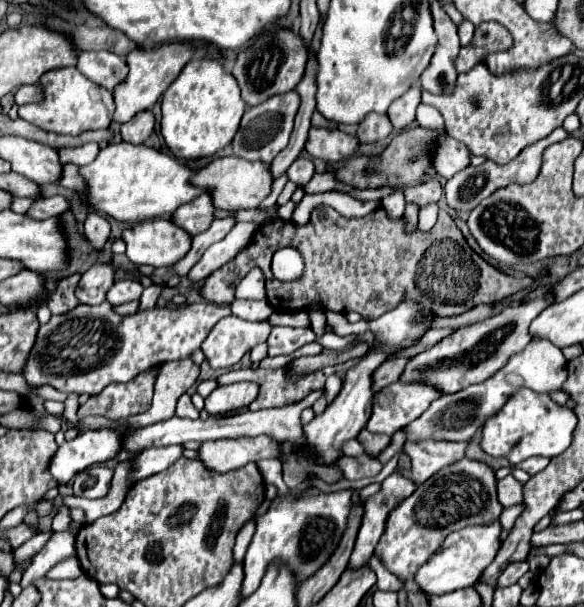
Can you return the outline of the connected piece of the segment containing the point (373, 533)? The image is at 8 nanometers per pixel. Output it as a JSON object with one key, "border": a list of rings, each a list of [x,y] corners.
{"border":[[[393,473],[381,483],[379,493],[365,499],[365,515],[361,521],[361,529],[355,541],[355,549],[353,549],[349,567],[361,567],[369,561],[379,537],[385,531],[389,513],[401,501],[405,501],[415,491],[415,487],[417,485],[409,481],[407,477],[403,477],[401,473]]]}

